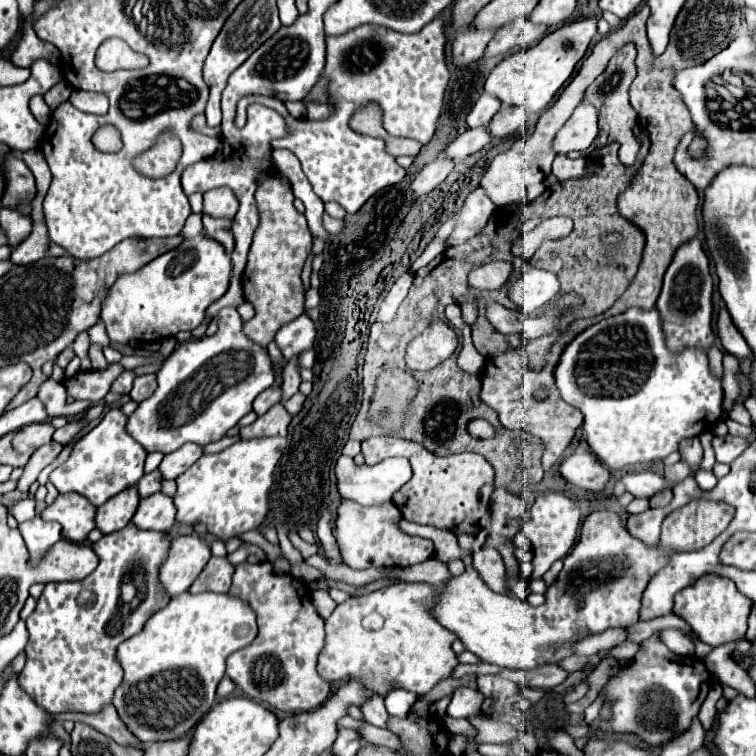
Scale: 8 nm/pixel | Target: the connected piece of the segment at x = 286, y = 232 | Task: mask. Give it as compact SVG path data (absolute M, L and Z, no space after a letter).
M265 178L255 194L261 214L261 230L255 230L251 258L241 276L243 294L245 300L255 306L255 318L245 322L243 330L247 336L251 336L251 340L267 346L281 326L305 312L305 288L301 282L301 270L307 254L311 252L311 232L307 228L305 216L295 210L295 196L287 184L281 184L277 178Z

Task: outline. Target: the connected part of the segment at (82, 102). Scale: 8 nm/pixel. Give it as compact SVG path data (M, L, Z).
M73 90L69 102L81 110L81 112L89 112L89 114L104 115L109 107L108 98L97 92L83 92L83 90Z

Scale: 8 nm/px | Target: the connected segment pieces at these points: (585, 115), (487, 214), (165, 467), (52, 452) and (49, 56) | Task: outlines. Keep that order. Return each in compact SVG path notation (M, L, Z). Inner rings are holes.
M581 102L581 106L575 108L573 116L565 122L565 126L555 134L553 138L553 150L555 154L567 154L573 150L585 152L593 140L597 138L597 114L587 106L587 102Z
M481 188L473 190L465 198L461 210L457 212L457 224L451 236L447 238L447 246L459 246L475 238L483 230L483 226L487 224L493 212L495 212L495 204L487 198L487 194Z
M183 444L179 450L165 454L163 462L159 464L159 470L163 478L177 478L183 474L187 468L191 468L199 458L203 456L203 446L199 444Z
M49 442L49 444L45 444L45 446L41 446L41 448L31 456L31 460L27 462L27 466L25 466L25 470L23 470L23 476L21 476L21 480L17 482L17 488L19 488L21 492L27 492L29 486L37 480L39 472L41 472L47 464L51 464L51 462L59 456L61 450L63 450L63 446L61 446L59 442Z
M25 20L25 28L23 28L23 36L17 44L17 48L13 50L11 54L11 62L15 66L21 66L21 68L29 68L35 60L39 60L43 56L43 60L47 60L52 64L59 64L59 50L51 44L45 44L43 40L37 38L37 34L33 32L31 28L31 20Z

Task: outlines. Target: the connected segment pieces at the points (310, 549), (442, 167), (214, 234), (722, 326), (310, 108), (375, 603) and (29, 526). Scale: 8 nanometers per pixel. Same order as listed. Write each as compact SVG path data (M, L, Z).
M289 532L289 540L291 540L291 544L301 552L303 558L309 558L309 556L313 556L313 554L319 552L319 544L307 544L305 540L299 538L297 532Z
M437 158L435 162L427 164L419 174L417 178L411 182L411 190L417 194L417 196L423 196L423 194L429 194L435 186L439 186L447 174L453 170L455 162L449 160L449 158Z
M203 216L203 232L205 232L207 238L213 238L219 244L223 244L223 248L225 248L227 254L233 250L235 242L231 238L231 220Z
M721 308L719 316L717 316L717 336L721 340L723 350L729 354L735 354L739 360L743 360L751 354L751 348L747 346L741 332L735 328L735 324L725 308Z
M309 103L305 104L307 108L307 119L322 120L328 118L332 112L331 107L327 104Z
M395 582L381 590L369 592L359 598L347 598L341 602L335 612L325 620L325 646L317 660L317 670L327 682L341 680L359 680L367 690L375 690L377 694L387 694L391 688L403 688L415 692L419 696L427 694L439 680L448 678L457 666L457 657L451 650L451 642L455 636L443 626L439 626L433 618L429 618L429 610L437 598L439 590L431 584L411 584L411 582Z
M35 516L29 522L19 524L19 530L25 538L25 544L31 552L31 560L39 560L47 548L51 548L55 542L61 540L61 526L59 522L45 522L39 516Z

